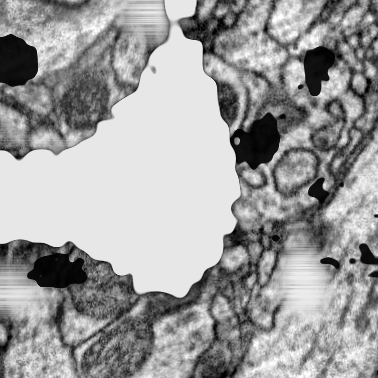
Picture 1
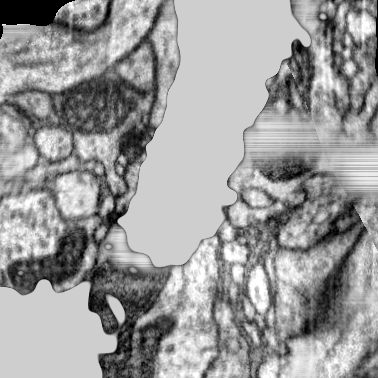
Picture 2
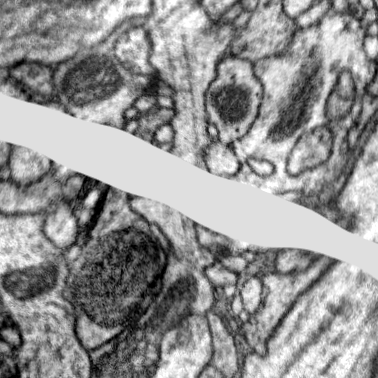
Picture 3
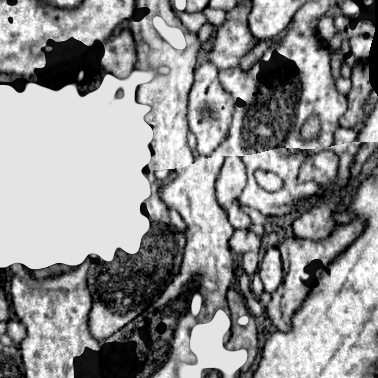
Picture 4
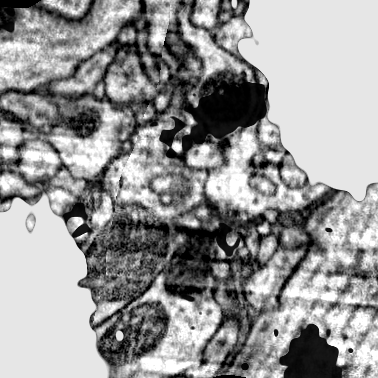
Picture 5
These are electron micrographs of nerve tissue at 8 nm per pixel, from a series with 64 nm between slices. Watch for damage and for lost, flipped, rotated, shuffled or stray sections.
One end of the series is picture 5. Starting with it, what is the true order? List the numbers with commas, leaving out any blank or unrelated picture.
5, 1, 3, 4, 2

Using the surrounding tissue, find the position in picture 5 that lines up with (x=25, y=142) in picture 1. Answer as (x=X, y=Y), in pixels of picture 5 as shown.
(x=14, y=153)

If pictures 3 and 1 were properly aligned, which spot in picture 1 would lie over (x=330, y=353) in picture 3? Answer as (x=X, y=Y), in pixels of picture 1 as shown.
(x=334, y=325)

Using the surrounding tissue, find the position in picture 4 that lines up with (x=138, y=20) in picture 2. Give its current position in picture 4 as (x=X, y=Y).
(x=118, y=6)

